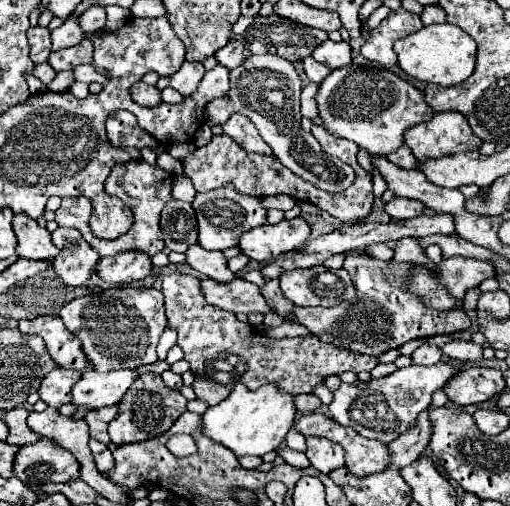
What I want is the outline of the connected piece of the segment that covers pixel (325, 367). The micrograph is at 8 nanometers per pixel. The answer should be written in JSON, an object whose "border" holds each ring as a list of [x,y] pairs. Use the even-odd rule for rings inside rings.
{"border":[[[168,274],[162,278],[162,294],[166,296],[166,318],[168,328],[178,334],[178,346],[184,352],[184,360],[190,362],[190,370],[196,376],[194,392],[200,400],[210,406],[226,400],[236,382],[246,384],[248,388],[258,388],[268,382],[276,382],[282,390],[290,394],[312,394],[318,384],[328,376],[342,372],[370,372],[378,360],[340,350],[332,344],[320,342],[316,336],[298,336],[298,338],[268,338],[252,328],[248,322],[240,322],[232,312],[224,312],[216,306],[210,306],[204,300],[196,276],[186,274]],[[230,354],[238,356],[240,364],[234,368],[220,368],[220,356]]]}

